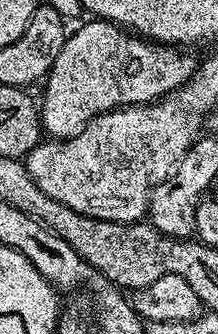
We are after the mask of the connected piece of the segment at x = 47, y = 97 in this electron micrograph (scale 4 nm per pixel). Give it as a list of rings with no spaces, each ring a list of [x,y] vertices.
[[[86,20],[82,27],[78,31],[71,33],[67,37],[64,48],[60,48],[60,56],[56,56],[56,64],[52,64],[50,73],[46,75],[44,79],[44,87],[46,91],[43,92],[42,98],[40,94],[40,113],[42,115],[42,129],[51,139],[61,140],[64,138],[71,138],[76,136],[84,130],[87,122],[90,122],[96,116],[108,113],[109,110],[117,110],[123,106],[133,106],[135,104],[145,104],[158,99],[161,99],[167,94],[173,94],[176,90],[181,90],[191,78],[194,77],[194,71],[196,69],[196,60],[190,55],[191,51],[186,48],[179,48],[171,46],[169,44],[163,44],[156,42],[148,38],[141,37],[131,31],[123,30],[121,26],[114,25],[113,22],[103,22],[101,20]]]

